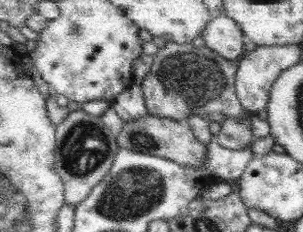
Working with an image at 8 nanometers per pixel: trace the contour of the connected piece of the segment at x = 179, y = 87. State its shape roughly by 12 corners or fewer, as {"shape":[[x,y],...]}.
{"shape":[[167,43],[140,83],[146,113],[248,118],[237,61]]}

